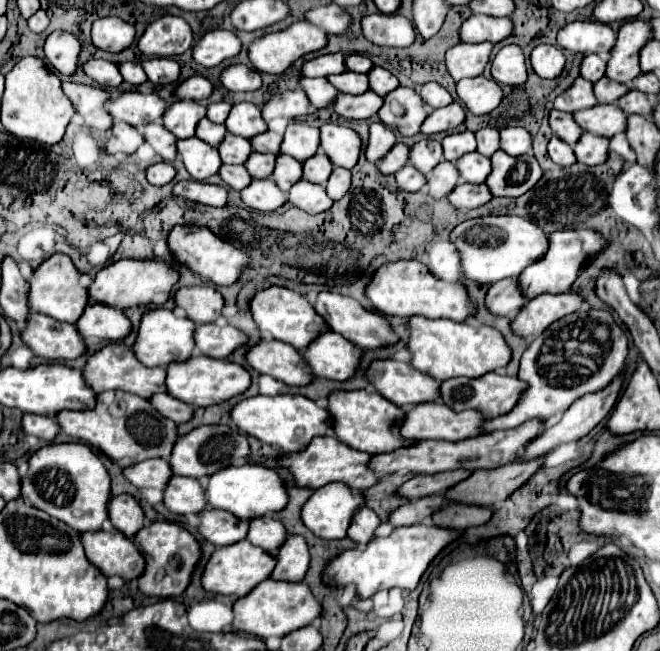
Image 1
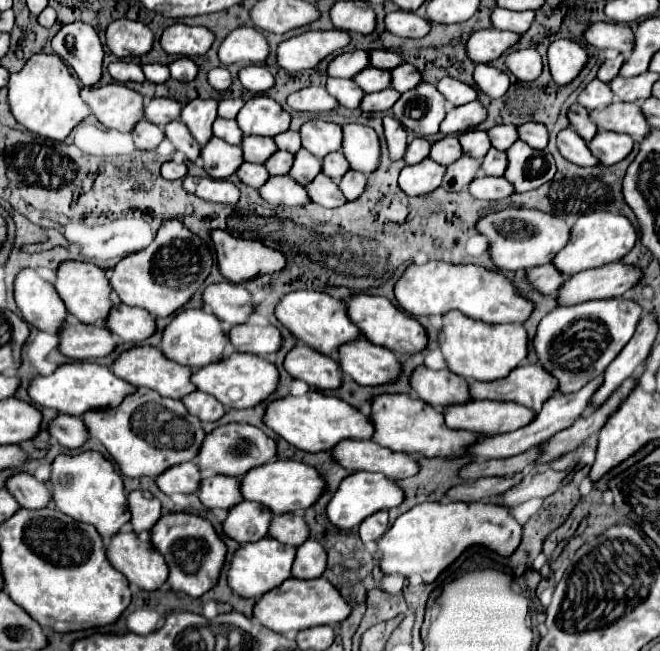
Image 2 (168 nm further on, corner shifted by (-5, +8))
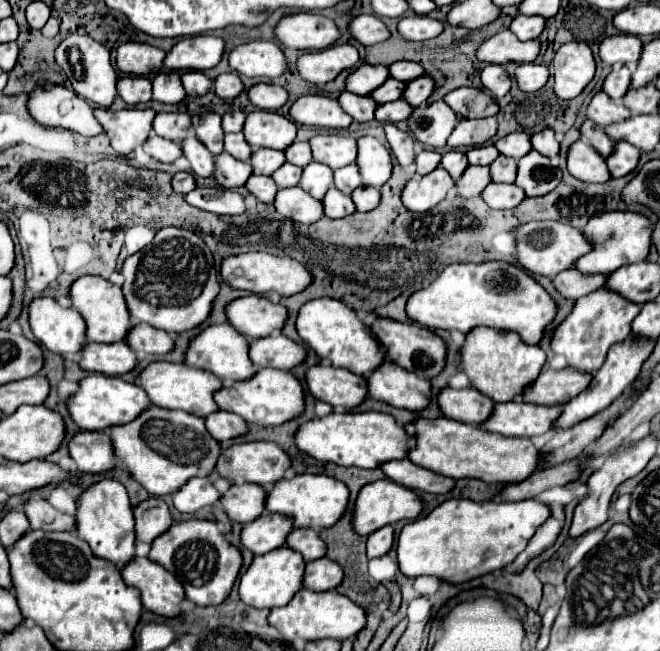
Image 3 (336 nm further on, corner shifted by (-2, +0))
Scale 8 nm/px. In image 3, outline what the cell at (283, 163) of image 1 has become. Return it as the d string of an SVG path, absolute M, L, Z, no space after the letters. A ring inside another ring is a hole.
M312 161L308 167L304 167L300 187L308 191L314 199L324 199L324 193L332 187L332 169L328 165Z

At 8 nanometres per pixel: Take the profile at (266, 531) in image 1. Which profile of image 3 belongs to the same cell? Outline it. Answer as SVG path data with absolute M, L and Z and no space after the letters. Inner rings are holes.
M294 529L288 535L286 545L304 555L304 561L316 561L326 555L326 545L314 529Z

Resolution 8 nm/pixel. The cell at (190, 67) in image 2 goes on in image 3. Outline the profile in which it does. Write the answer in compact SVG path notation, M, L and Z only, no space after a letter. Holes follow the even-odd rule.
M188 71L182 75L182 85L188 95L206 95L212 89L212 79L200 71Z

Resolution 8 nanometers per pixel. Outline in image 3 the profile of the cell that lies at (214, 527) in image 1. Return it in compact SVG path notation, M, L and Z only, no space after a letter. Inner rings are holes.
M262 513L256 521L244 525L242 543L254 555L264 555L272 549L284 547L288 533L294 529L292 519L278 513Z

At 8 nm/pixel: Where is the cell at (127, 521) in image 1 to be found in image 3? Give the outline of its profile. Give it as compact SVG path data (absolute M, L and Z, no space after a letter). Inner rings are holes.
M148 499L140 503L134 509L134 517L136 517L136 537L146 543L152 543L156 537L160 537L160 533L168 531L168 527L172 525L170 509L162 499L158 501Z

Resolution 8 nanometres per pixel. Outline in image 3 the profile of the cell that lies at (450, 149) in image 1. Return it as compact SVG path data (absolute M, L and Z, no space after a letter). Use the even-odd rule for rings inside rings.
M484 145L484 147L470 149L466 155L470 165L490 165L500 155L500 151L494 145Z

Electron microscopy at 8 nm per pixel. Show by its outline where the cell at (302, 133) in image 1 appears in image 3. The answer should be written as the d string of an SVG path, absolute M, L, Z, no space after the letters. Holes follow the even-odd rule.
M316 135L310 139L312 155L318 163L324 163L332 169L346 167L356 161L358 149L356 149L356 139L344 137L344 135Z

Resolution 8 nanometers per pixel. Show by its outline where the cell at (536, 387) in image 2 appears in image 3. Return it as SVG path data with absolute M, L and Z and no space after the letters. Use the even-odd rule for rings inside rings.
M564 367L560 371L544 369L530 389L526 389L522 401L538 405L564 405L582 393L590 385L592 377L592 373L580 373L572 367Z

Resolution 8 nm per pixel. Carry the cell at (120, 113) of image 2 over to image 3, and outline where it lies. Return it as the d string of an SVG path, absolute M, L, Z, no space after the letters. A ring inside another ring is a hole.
M94 109L94 117L104 131L114 135L114 151L126 157L152 135L152 121L156 113L152 109L122 109L118 113L110 109Z

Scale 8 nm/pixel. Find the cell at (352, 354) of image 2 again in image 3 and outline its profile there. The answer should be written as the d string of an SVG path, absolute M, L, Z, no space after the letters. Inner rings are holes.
M384 363L368 379L372 399L382 399L392 407L422 411L432 397L432 383L416 377L396 363Z

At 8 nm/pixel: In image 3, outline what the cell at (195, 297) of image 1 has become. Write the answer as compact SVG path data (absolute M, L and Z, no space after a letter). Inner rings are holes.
M246 295L232 301L226 309L230 325L256 341L280 331L288 319L288 309L282 303L270 303L264 295Z

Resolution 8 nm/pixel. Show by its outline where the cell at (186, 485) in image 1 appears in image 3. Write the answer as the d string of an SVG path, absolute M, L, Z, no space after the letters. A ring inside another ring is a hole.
M234 483L220 501L232 521L248 523L264 513L264 493L268 491L256 483Z

